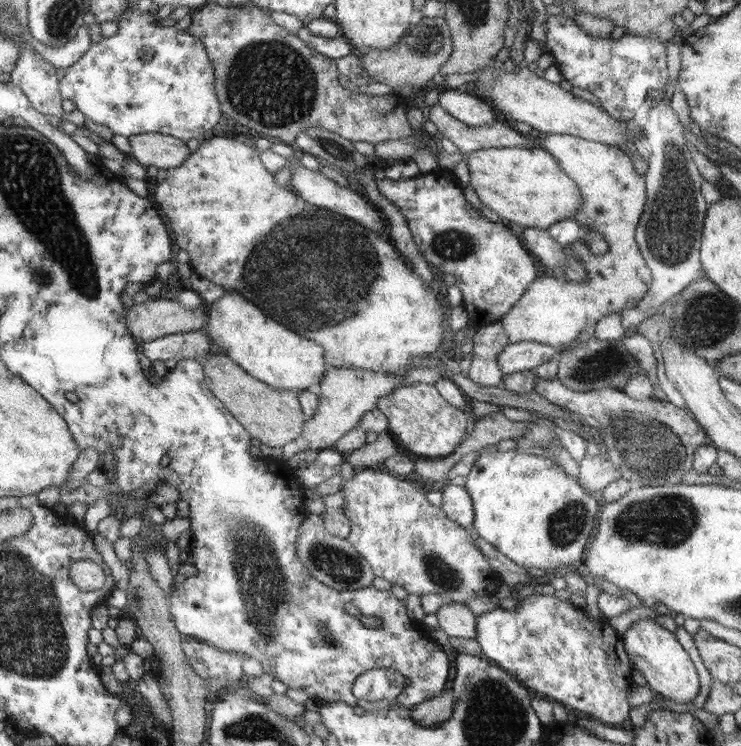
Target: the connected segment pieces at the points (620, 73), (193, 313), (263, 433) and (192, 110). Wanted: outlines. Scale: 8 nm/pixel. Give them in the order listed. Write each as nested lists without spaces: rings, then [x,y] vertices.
[[[548,14],[547,18],[547,52],[555,58],[554,66],[562,73],[563,80],[568,80],[573,86],[588,90],[600,100],[603,109],[608,111],[614,118],[623,122],[634,118],[636,110],[644,104],[648,92],[653,90],[658,96],[664,92],[668,84],[668,66],[666,66],[666,43],[655,38],[645,36],[625,34],[619,39],[591,37],[582,31],[573,17],[565,14],[556,16]]]
[[[150,298],[127,308],[127,326],[131,334],[145,342],[172,334],[200,331],[204,324],[204,308],[191,309],[166,298]]]
[[[215,352],[206,358],[202,366],[206,372],[207,387],[218,396],[227,410],[247,427],[256,440],[266,446],[282,448],[302,436],[303,426],[309,418],[304,414],[296,394],[275,390],[266,382],[260,382],[260,379],[248,375],[235,360],[225,355],[216,355]]]
[[[132,4],[129,9],[127,8],[122,13],[120,20],[117,20],[115,23],[120,29],[118,34],[112,37],[103,37],[102,41],[98,43],[91,43],[90,48],[72,66],[67,68],[62,84],[59,85],[59,90],[62,92],[64,99],[74,102],[76,108],[82,112],[85,118],[93,120],[96,124],[102,124],[110,128],[114,134],[135,137],[139,134],[160,133],[172,135],[174,138],[179,138],[182,141],[188,141],[191,138],[202,140],[204,132],[212,130],[220,122],[220,118],[222,118],[222,112],[220,112],[221,104],[218,104],[219,97],[215,90],[214,63],[212,58],[207,54],[202,39],[196,38],[188,30],[178,30],[174,26],[159,26],[157,24],[160,21],[152,14],[150,11],[140,10],[136,4]]]

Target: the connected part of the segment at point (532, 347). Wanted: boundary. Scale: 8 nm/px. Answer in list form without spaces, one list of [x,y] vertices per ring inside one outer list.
[[[518,342],[506,345],[498,354],[498,367],[506,375],[536,370],[543,363],[552,360],[560,350],[538,342]]]

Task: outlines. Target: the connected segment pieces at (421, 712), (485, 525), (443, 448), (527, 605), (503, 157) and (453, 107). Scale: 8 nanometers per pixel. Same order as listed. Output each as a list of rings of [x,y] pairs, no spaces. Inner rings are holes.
[[[444,690],[438,696],[411,708],[412,719],[421,726],[434,727],[453,715],[454,697],[452,690]]]
[[[517,450],[506,452],[487,452],[476,458],[472,470],[467,475],[465,487],[446,485],[442,491],[442,506],[449,519],[469,527],[478,533],[486,542],[497,548],[504,556],[526,568],[544,568],[554,573],[558,566],[576,563],[586,550],[588,536],[594,528],[594,514],[598,502],[586,494],[585,488],[564,473],[555,460],[526,454]]]
[[[416,382],[416,384],[406,384],[394,390],[379,400],[378,408],[387,418],[387,431],[403,444],[403,447],[413,460],[415,458],[440,459],[448,457],[458,442],[466,436],[468,428],[468,418],[466,412],[447,402],[439,394],[438,388],[433,385]]]
[[[537,593],[520,599],[515,610],[505,610],[500,607],[496,610],[477,615],[475,631],[475,639],[482,648],[482,656],[496,666],[503,668],[509,675],[512,675],[514,679],[519,679],[521,683],[524,683],[524,686],[533,690],[533,692],[540,697],[545,697],[553,702],[561,702],[564,706],[570,706],[569,708],[575,708],[576,710],[580,710],[580,712],[586,712],[586,714],[590,714],[594,720],[600,722],[604,726],[622,724],[622,722],[626,722],[626,720],[629,719],[628,713],[631,708],[626,698],[626,690],[628,690],[630,685],[634,682],[631,677],[633,663],[623,645],[623,635],[618,634],[616,629],[608,623],[608,618],[601,613],[596,617],[587,614],[585,607],[578,607],[572,604],[563,594],[549,596]]]
[[[513,146],[500,148],[483,148],[475,150],[465,158],[469,170],[469,184],[478,194],[482,203],[499,214],[502,219],[510,220],[518,229],[536,227],[547,229],[564,219],[574,217],[583,205],[583,195],[578,183],[566,171],[562,164],[542,146]]]
[[[446,88],[439,94],[439,101],[446,112],[470,127],[486,127],[496,121],[494,108],[484,99],[469,92]]]

